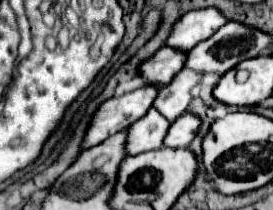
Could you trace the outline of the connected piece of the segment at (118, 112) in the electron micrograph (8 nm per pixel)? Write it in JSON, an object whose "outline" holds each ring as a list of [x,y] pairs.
{"outline":[[[148,85],[132,93],[124,93],[120,97],[112,97],[104,101],[90,119],[80,151],[94,147],[96,143],[102,143],[106,137],[118,131],[128,129],[134,121],[138,121],[150,109],[152,99],[156,97],[156,91],[158,91],[156,85]]]}

